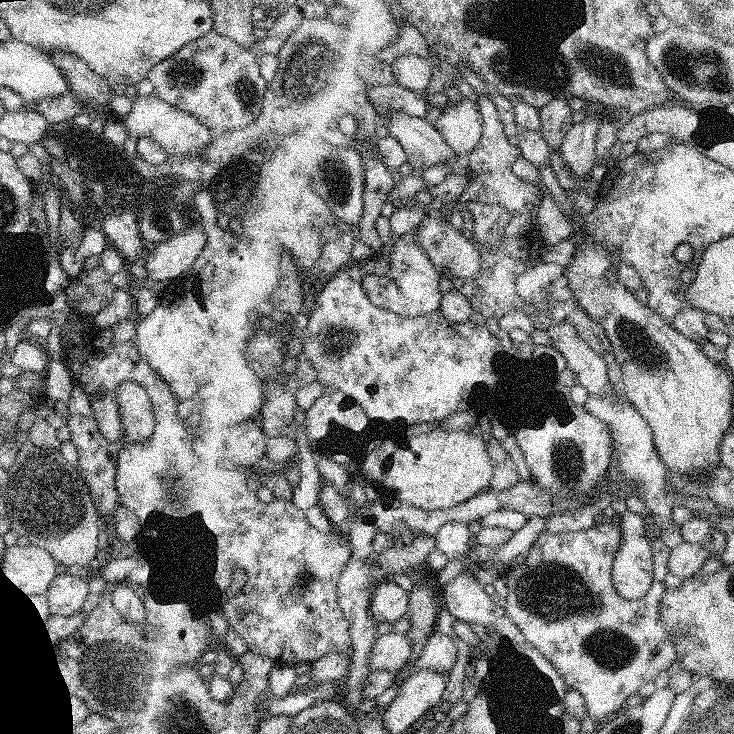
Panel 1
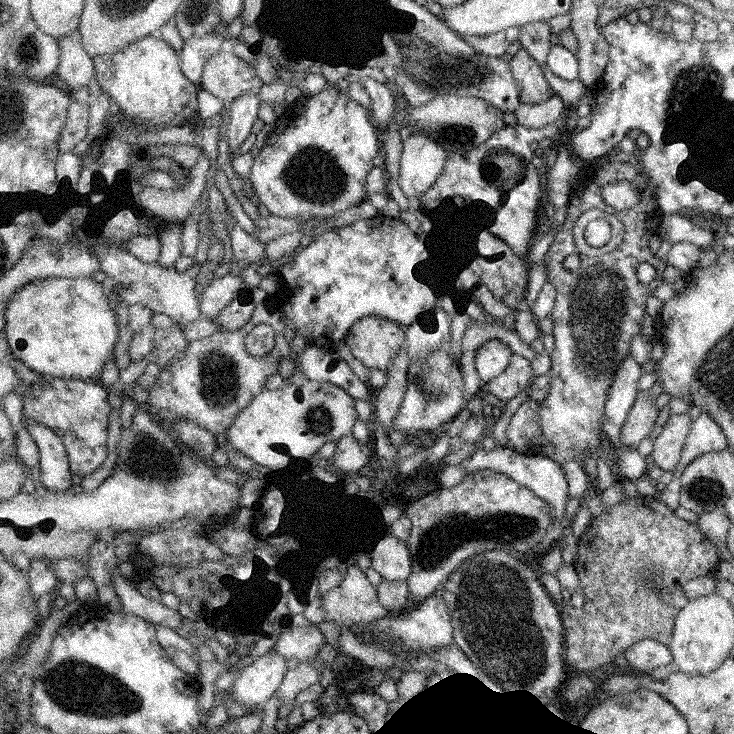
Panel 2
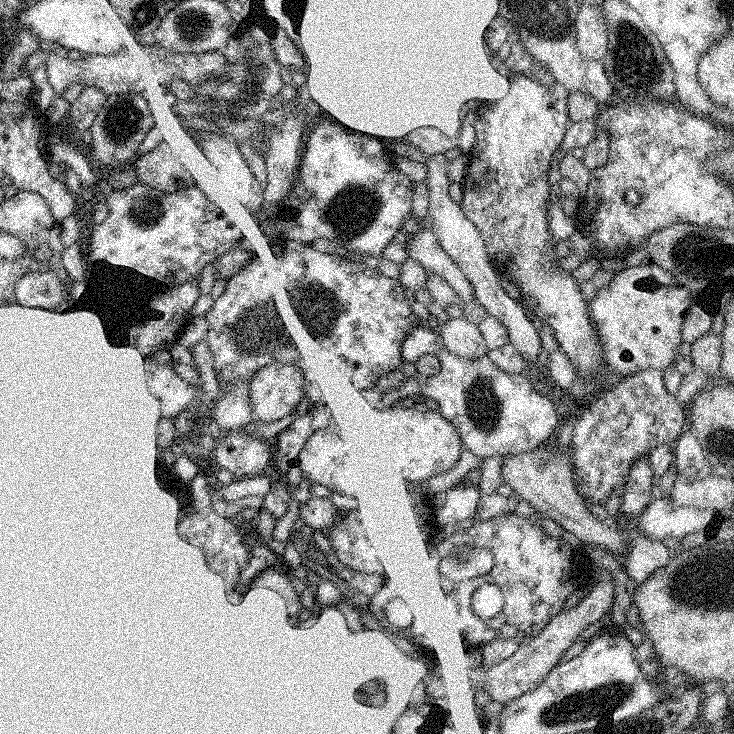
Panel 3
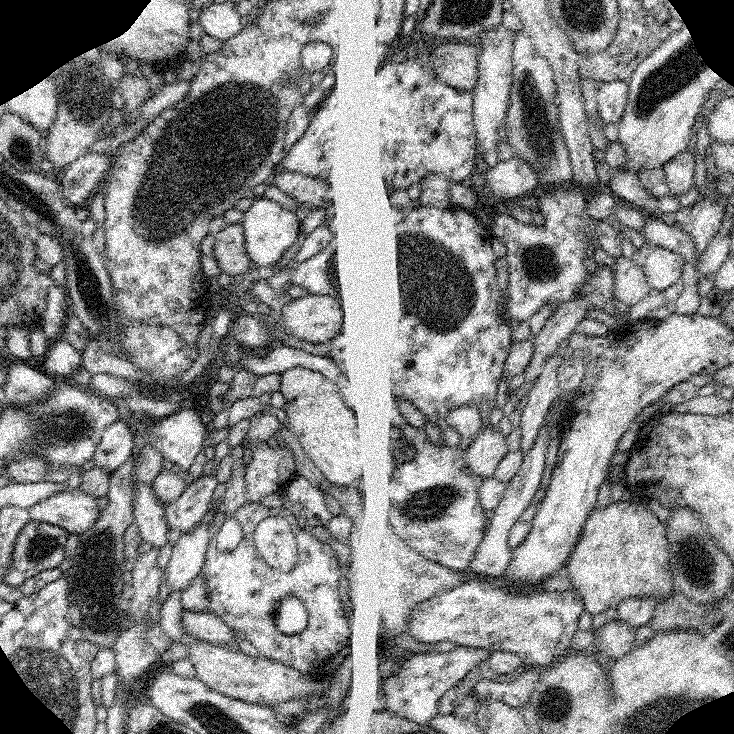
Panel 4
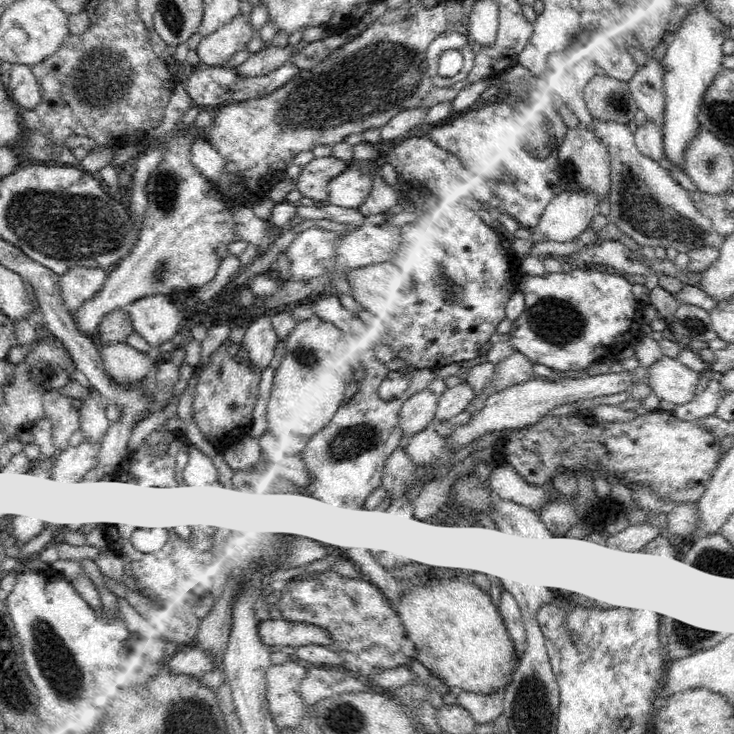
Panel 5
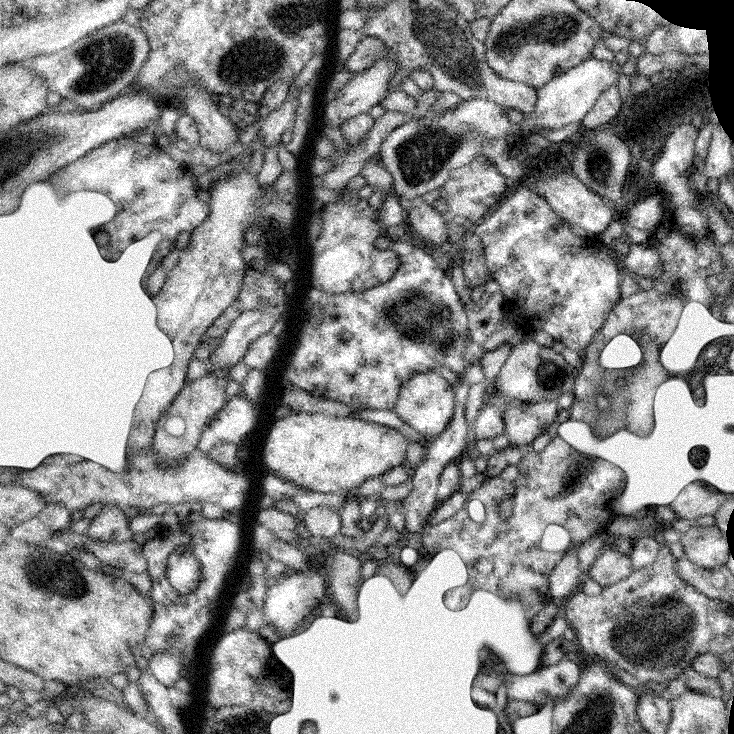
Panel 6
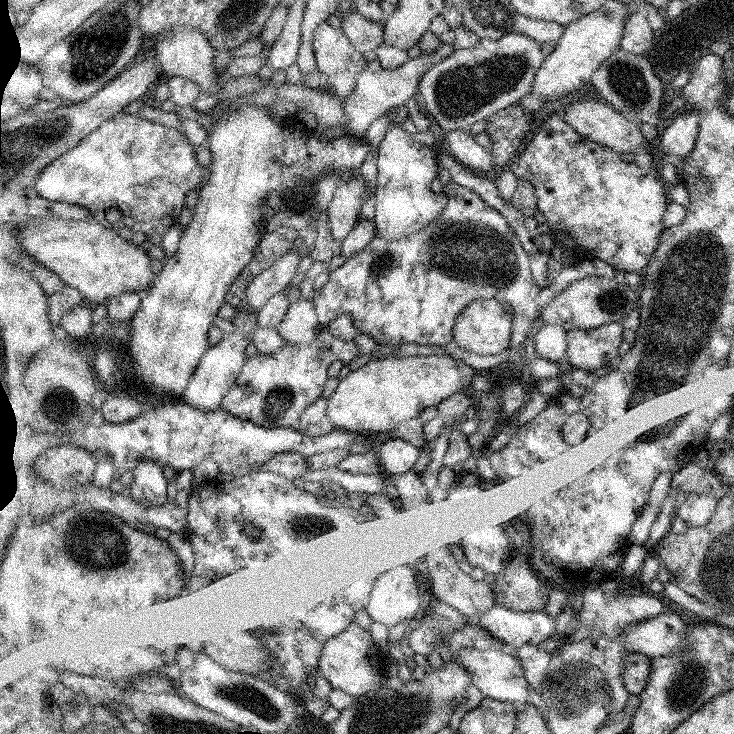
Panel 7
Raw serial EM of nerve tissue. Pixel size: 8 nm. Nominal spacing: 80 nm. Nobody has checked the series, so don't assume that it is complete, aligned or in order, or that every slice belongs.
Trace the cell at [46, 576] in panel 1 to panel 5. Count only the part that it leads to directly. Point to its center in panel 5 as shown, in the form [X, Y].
[219, 6]

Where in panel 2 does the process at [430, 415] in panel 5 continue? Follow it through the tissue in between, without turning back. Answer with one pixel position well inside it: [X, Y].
[234, 317]

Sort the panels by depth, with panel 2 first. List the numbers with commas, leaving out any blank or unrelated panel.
2, 5, 3, 4, 7, 6, 1

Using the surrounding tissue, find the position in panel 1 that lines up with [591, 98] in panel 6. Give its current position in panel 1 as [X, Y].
[164, 141]

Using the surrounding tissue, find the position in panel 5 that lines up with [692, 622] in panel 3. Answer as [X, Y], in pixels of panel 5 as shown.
[147, 715]

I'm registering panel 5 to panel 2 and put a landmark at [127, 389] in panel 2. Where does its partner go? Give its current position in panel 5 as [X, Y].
[365, 559]

